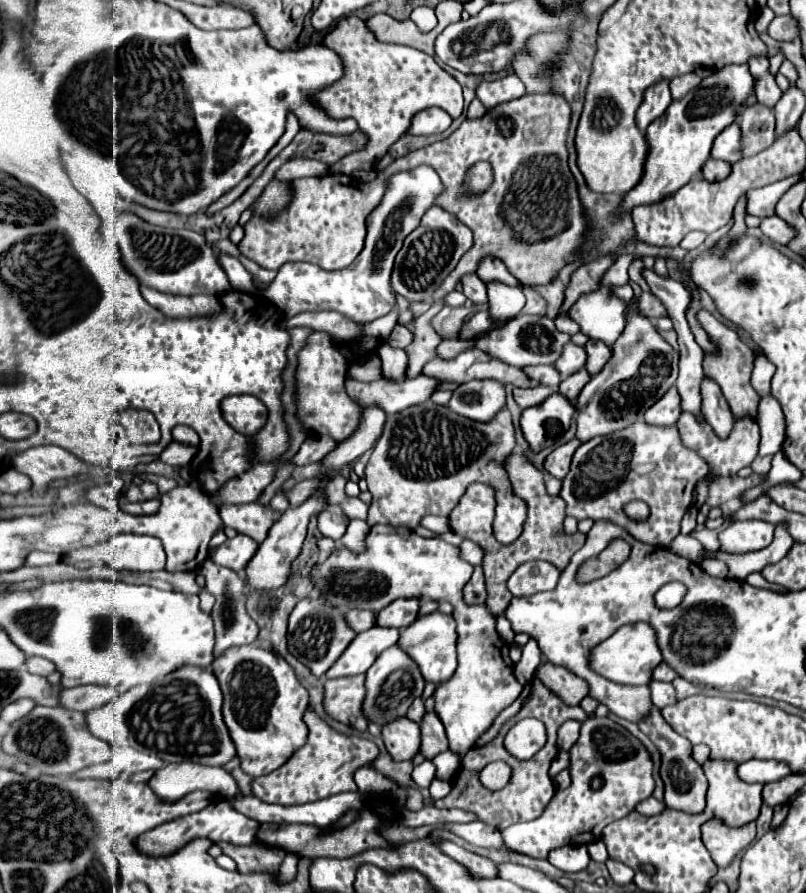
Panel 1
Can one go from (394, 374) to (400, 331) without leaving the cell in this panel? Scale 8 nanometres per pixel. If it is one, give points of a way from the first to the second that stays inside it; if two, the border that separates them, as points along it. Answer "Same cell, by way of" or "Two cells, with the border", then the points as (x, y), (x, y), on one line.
Two cells, with the border (387, 341), (389, 342), (390, 346), (392, 346), (392, 348), (400, 347), (402, 348), (402, 350), (405, 350)

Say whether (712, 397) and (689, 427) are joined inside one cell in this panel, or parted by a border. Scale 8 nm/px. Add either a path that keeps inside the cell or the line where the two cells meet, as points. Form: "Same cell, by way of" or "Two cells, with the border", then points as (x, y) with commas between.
Two cells, with the border (705, 421), (709, 423), (709, 426), (711, 426), (719, 438), (727, 439), (733, 429), (735, 420)

